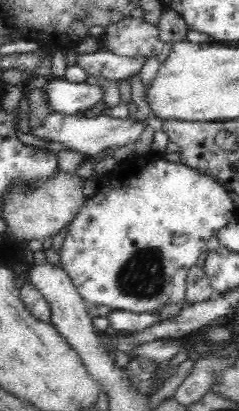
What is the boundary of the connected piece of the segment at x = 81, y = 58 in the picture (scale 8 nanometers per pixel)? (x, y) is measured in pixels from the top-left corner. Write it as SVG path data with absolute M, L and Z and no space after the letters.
M98 49L92 54L77 55L76 66L79 66L88 76L98 80L125 81L133 75L138 75L146 59L122 58L107 49Z

